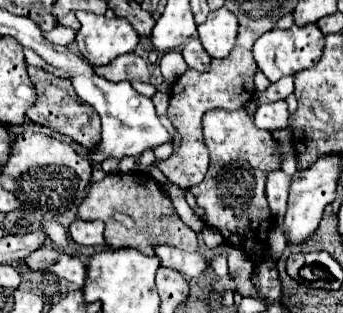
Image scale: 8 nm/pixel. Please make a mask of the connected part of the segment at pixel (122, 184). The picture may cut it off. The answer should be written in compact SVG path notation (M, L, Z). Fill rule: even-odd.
M108 174L102 182L96 182L96 184L92 182L86 198L82 200L82 204L78 208L78 218L102 220L106 224L104 240L108 246L112 246L112 248L132 246L132 248L140 250L144 256L152 256L154 246L158 246L158 244L176 246L186 252L194 252L198 246L196 234L178 218L170 198L166 198L154 182L150 182L148 178L144 178L140 174ZM116 212L128 214L136 226L126 230L122 224L118 224L114 220Z

